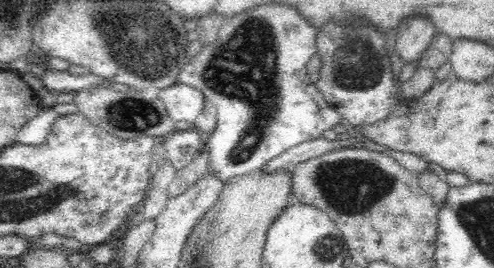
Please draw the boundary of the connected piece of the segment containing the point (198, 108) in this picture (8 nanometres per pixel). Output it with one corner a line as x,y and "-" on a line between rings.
173,84
156,91
166,104
169,116
176,122
191,122
201,114
206,103
205,95
186,84

